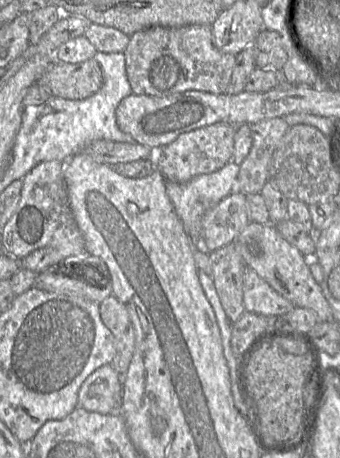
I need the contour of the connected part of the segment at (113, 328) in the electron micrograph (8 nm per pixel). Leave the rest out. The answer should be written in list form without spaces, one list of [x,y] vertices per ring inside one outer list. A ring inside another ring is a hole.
[[[113,295],[99,304],[103,323],[115,339],[116,352],[110,365],[121,376],[129,367],[135,348],[135,331],[126,307]]]

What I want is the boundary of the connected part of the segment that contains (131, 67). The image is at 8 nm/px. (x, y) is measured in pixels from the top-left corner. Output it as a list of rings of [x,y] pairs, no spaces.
[[[211,25],[151,26],[133,33],[123,53],[132,93],[150,96],[187,90],[226,93],[236,62],[236,55],[215,47]]]

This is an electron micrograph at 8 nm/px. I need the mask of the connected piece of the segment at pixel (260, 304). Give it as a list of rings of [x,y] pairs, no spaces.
[[[249,266],[243,273],[243,303],[246,311],[266,317],[286,315],[294,308]]]

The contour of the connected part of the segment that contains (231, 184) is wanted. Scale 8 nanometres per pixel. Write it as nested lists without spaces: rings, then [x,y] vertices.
[[[232,160],[221,169],[201,174],[187,183],[166,181],[166,192],[187,233],[192,221],[201,218],[222,199],[238,192],[239,167]]]

